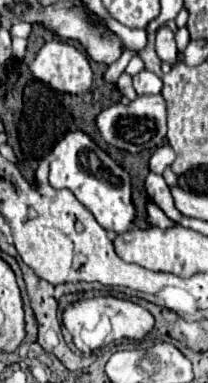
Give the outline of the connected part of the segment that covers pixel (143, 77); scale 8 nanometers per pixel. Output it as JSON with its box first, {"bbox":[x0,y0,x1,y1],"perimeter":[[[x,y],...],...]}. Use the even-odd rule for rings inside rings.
{"bbox":[134,71,162,95],"perimeter":[[[140,71],[134,75],[134,91],[138,95],[156,95],[162,91],[162,79],[152,71]]]}

